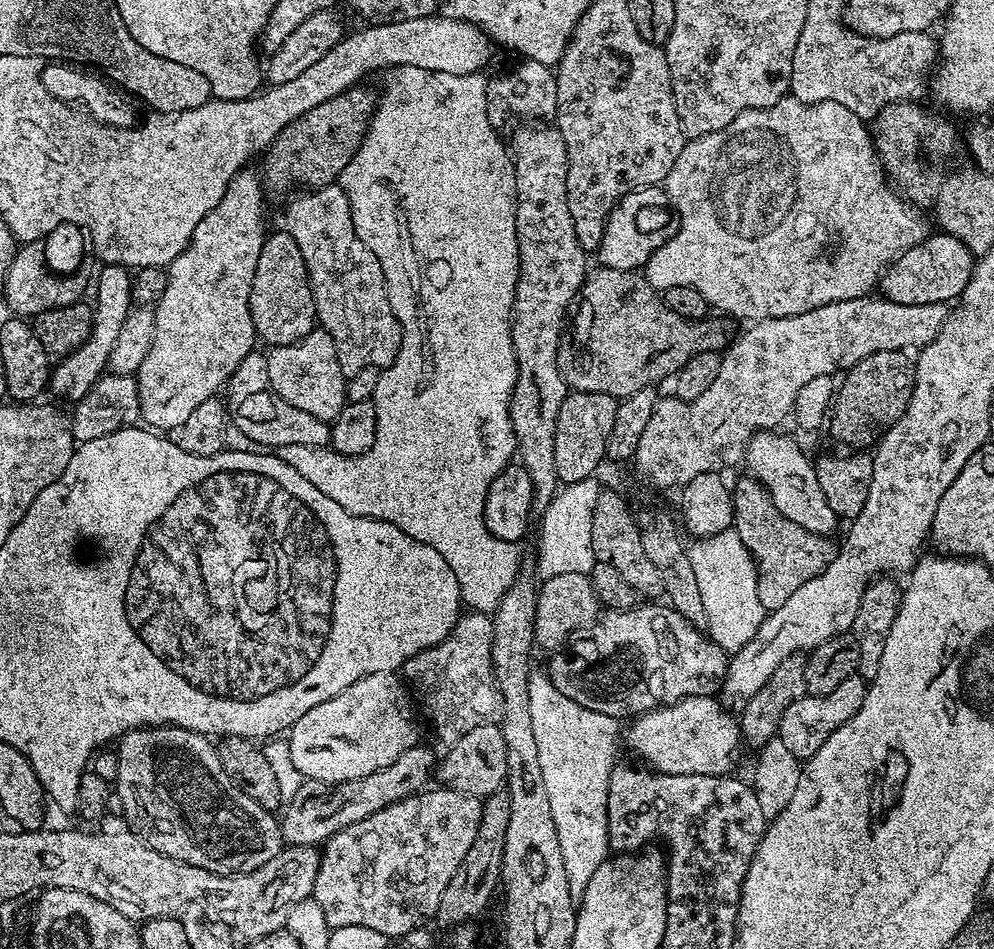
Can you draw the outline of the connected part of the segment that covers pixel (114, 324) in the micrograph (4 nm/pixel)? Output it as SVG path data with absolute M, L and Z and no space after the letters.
M109 264L101 267L100 277L95 277L94 292L96 288L96 300L94 299L94 311L92 313L92 333L77 352L71 352L63 357L60 364L51 369L50 388L58 395L65 396L69 402L80 400L88 393L90 386L98 382L100 376L105 375L110 358L110 350L114 350L114 341L118 339L118 330L122 330L122 322L126 322L128 313L134 307L132 299L133 277L129 269L119 268L117 264Z

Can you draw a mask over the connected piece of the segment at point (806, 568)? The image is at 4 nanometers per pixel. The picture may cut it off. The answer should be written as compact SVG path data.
M747 474L741 476L741 480L737 484L733 483L730 488L732 523L738 538L745 543L746 550L756 561L758 597L765 613L769 613L778 610L778 606L782 606L782 602L786 602L786 598L790 598L790 594L794 594L794 590L798 590L798 586L802 586L804 583L810 582L810 578L822 574L830 561L835 558L838 548L835 543L831 544L833 541L829 537L814 534L810 530L798 526L798 522L790 522L790 518L786 518L780 513L778 506L774 506L770 494L758 481Z

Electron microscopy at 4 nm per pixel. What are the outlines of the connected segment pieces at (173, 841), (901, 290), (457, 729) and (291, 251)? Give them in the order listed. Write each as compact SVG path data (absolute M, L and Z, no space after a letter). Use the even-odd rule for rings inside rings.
M149 726L135 728L121 736L118 747L118 778L114 781L114 796L124 807L124 816L131 827L144 837L151 848L175 860L198 866L202 870L231 876L233 872L249 872L274 858L282 851L280 820L267 812L250 794L246 794L222 770L216 744L200 732Z
M937 231L918 246L910 246L896 260L893 260L884 270L878 285L879 295L885 300L902 302L906 306L919 304L942 304L959 301L966 290L966 282L970 282L972 272L976 268L976 260L971 250L958 238Z
M468 610L442 642L414 654L404 663L403 679L410 685L422 712L424 707L425 714L432 719L432 728L444 746L456 744L458 738L478 726L500 723L503 700L492 665L493 646L491 615Z
M277 230L265 235L248 301L256 335L269 347L295 344L315 329L316 303L308 284L306 262L302 250L298 250L298 242L294 242L290 233Z

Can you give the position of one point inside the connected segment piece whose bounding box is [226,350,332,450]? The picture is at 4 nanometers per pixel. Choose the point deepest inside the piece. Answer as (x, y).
(254, 408)

